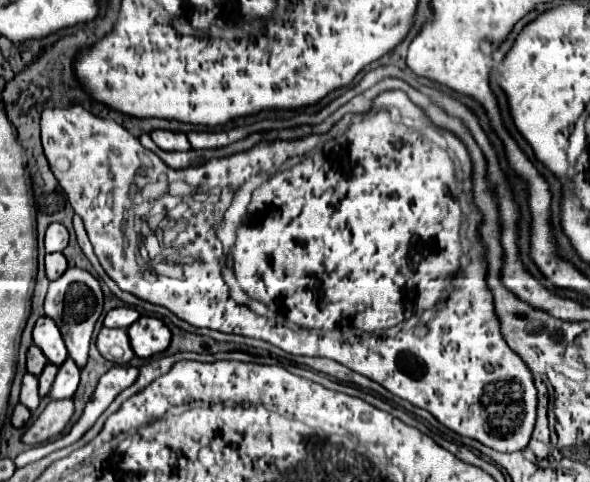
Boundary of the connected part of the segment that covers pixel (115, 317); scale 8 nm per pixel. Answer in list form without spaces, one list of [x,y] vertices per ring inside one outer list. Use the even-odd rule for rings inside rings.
[[[118,306],[118,308],[112,308],[110,312],[106,312],[104,326],[106,328],[128,328],[138,318],[140,318],[140,314],[134,308],[130,308],[130,306]]]

